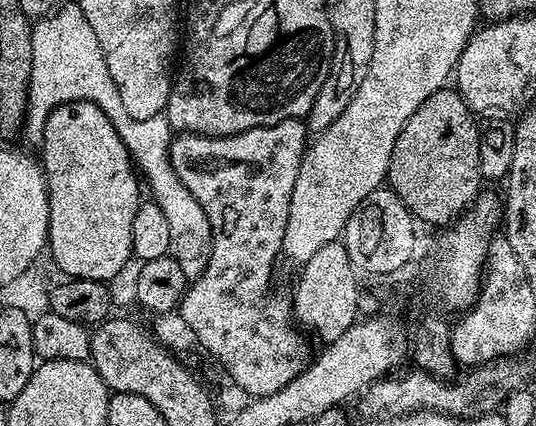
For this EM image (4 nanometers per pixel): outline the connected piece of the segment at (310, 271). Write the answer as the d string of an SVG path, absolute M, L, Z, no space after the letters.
M335 240L334 242L326 242L326 246L319 247L314 254L314 258L310 258L310 262L303 264L299 272L300 281L296 284L296 294L295 296L293 294L290 302L295 315L299 319L301 316L312 327L313 334L318 339L324 340L325 345L333 344L338 338L342 338L342 334L346 334L346 330L350 330L352 324L357 323L360 316L358 294L362 290L362 284L356 281L358 269L352 264L344 243L340 240Z

